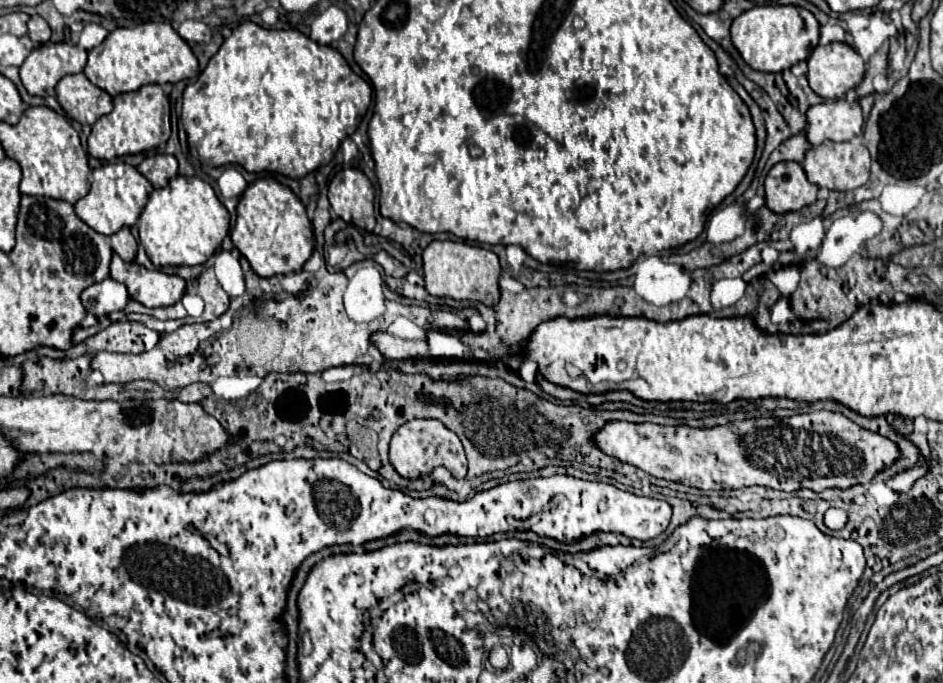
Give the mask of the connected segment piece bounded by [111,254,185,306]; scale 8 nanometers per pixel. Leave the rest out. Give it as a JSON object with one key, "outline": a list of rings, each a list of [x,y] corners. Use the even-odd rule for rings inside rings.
{"outline":[[[117,254],[111,260],[111,278],[125,284],[129,296],[143,306],[173,306],[185,294],[185,280],[181,276],[127,264]]]}

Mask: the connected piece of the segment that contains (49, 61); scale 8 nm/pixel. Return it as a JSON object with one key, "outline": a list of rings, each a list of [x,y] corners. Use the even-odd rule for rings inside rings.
{"outline":[[[65,42],[41,44],[21,64],[21,82],[31,96],[55,96],[57,82],[67,74],[83,72],[85,62],[87,62],[87,52],[77,48],[77,46],[71,46],[71,44],[65,44]]]}

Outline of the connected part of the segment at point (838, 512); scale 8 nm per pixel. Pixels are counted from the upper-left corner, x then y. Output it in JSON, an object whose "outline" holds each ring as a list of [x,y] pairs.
{"outline":[[[833,508],[825,512],[825,524],[831,530],[841,530],[847,524],[847,510],[843,508]]]}

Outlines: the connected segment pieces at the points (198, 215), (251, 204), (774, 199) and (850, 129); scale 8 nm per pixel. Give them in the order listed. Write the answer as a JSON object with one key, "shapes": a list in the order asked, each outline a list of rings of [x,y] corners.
{"shapes":[[[[175,176],[169,186],[151,192],[137,228],[155,266],[197,266],[207,262],[229,234],[229,212],[207,182],[195,176]]],[[[259,178],[243,192],[231,240],[249,260],[253,272],[261,278],[301,270],[315,248],[313,226],[307,218],[305,204],[291,192],[289,186],[283,186],[273,178]]],[[[779,162],[765,178],[765,202],[767,208],[785,214],[801,210],[817,200],[819,186],[811,184],[799,162]]],[[[857,100],[821,102],[811,106],[805,116],[807,116],[805,136],[811,146],[819,146],[825,140],[847,142],[859,136],[863,128],[863,114]]]]}

